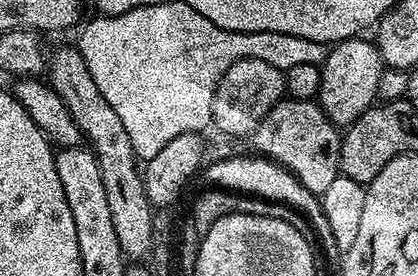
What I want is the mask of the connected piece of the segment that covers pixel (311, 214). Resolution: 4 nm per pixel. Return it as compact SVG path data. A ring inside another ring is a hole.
M234 156L214 162L208 168L206 166L202 172L205 180L208 182L206 184L219 189L234 190L244 194L256 195L259 198L270 199L272 202L280 202L284 206L297 210L308 219L313 231L316 230L325 254L330 258L338 258L340 251L337 248L337 242L334 240L334 232L330 231L330 222L326 219L320 198L310 192L284 166L280 166L273 160L263 156L254 156L252 158L248 156Z

